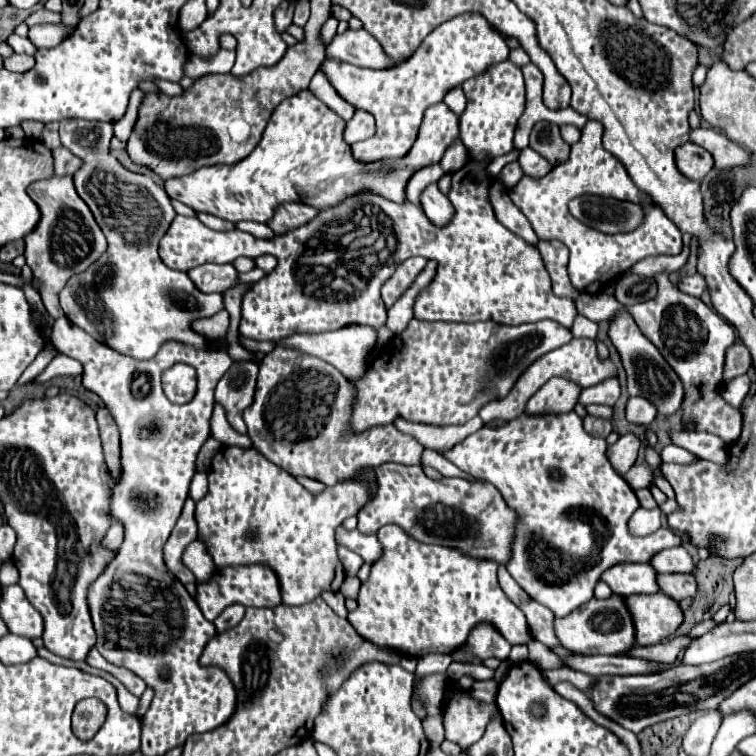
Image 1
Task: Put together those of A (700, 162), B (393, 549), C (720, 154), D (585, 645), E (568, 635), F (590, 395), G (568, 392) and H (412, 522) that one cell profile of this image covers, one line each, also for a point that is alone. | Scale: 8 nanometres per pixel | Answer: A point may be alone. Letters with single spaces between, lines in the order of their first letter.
A
B
C
D E
F
G
H

